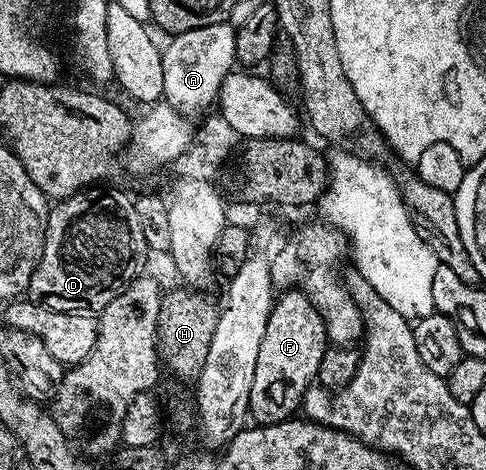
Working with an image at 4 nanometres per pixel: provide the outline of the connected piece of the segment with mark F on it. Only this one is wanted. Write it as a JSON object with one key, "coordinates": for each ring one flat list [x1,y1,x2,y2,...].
{"coordinates":[[301,291,283,292,270,308,268,327,264,327,256,375,252,375,249,416,253,420,255,417,258,425,291,420,299,412,302,396,317,378,327,348,326,324,320,311]]}

